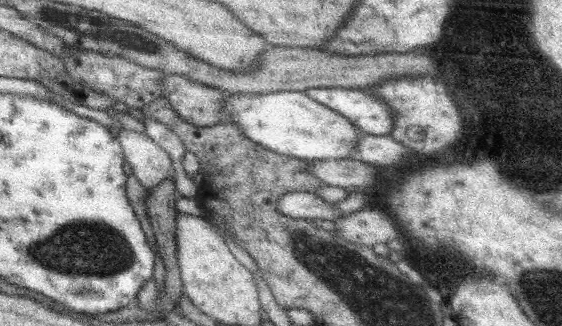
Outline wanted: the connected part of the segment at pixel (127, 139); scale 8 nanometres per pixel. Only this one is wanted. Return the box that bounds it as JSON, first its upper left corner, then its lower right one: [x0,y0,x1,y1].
[119,129,176,190]

